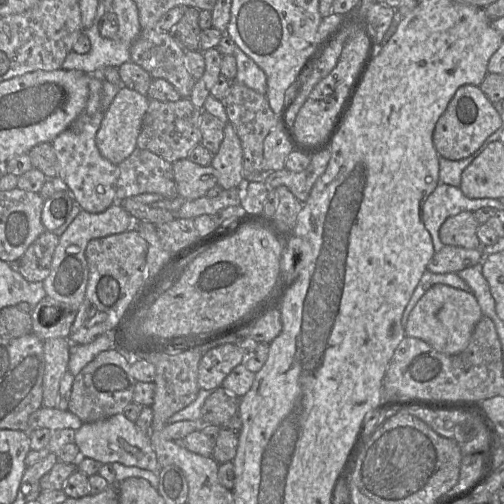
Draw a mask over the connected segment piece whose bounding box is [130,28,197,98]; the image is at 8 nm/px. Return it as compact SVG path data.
M159 28L141 30L130 48L130 58L130 61L142 67L153 79L165 79L172 84L181 98L190 97L197 80L188 70L185 49L172 33L162 31Z

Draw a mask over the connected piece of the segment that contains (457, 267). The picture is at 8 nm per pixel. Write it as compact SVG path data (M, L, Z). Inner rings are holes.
M444 245L440 251L435 252L427 265L427 270L435 274L457 273L482 261L482 249Z

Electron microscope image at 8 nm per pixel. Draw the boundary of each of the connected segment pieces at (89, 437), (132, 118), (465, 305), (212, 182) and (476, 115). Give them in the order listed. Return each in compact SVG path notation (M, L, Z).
M123 413L99 421L83 423L75 431L74 440L81 457L94 459L101 464L117 462L125 466L145 469L156 475L162 468L157 461L148 435L142 432L135 423L128 420Z
M121 87L106 111L96 134L96 146L102 157L119 165L137 148L142 121L149 106L149 98L134 90Z
M436 284L422 296L411 311L405 335L425 341L438 352L455 355L468 346L475 326L482 316L481 307L472 292Z
M188 159L178 160L172 165L178 196L182 199L203 197L217 185L217 171L211 165L200 166Z
M463 85L458 88L446 111L438 119L433 132L433 144L443 158L451 161L463 160L475 153L501 124L501 115L480 87Z

